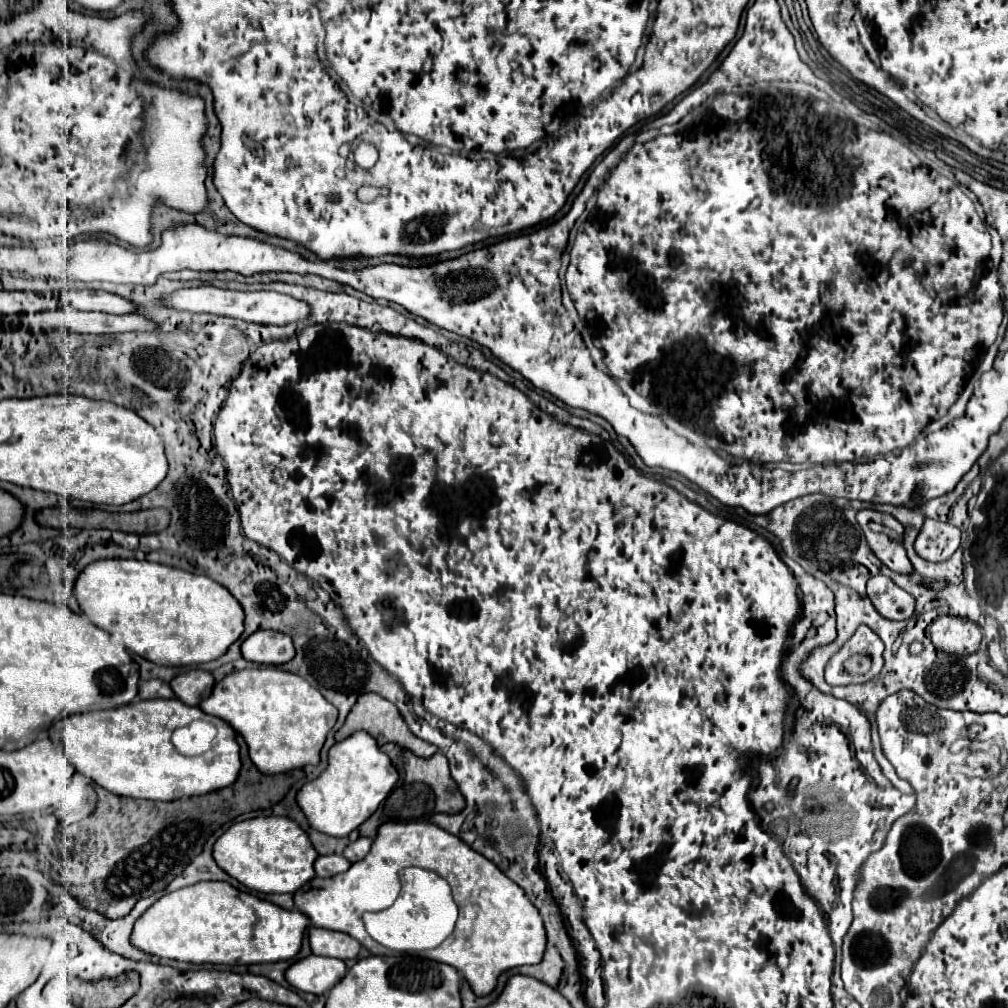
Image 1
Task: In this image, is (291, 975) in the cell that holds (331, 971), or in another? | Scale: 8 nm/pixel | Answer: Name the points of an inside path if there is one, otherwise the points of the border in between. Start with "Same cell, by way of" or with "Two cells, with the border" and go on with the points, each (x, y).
Same cell, by way of (327, 964)

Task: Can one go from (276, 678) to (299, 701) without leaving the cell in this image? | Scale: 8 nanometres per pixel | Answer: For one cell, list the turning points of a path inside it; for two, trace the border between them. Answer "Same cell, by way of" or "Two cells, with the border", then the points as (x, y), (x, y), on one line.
Same cell, by way of (298, 688)

